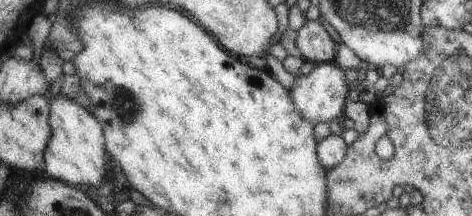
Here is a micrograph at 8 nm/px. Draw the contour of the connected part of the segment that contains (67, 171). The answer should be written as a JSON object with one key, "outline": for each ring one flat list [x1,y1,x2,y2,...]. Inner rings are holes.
{"outline":[[62,94,47,95,50,102,51,137,43,149,42,174,72,185,98,185,104,170,104,148,99,121,83,105]]}

